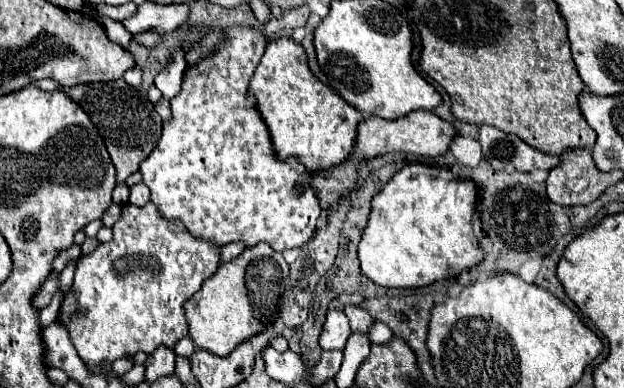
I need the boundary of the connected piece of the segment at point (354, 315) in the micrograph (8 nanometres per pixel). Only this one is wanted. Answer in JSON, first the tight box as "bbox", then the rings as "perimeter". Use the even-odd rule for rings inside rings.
{"bbox":[343,304,373,334],"perimeter":[[[347,304],[343,312],[345,312],[347,318],[351,320],[351,330],[353,330],[353,332],[363,332],[363,334],[367,334],[367,328],[369,328],[369,324],[373,322],[373,318],[371,318],[371,314],[369,314],[365,308],[355,306],[355,304]]]}

